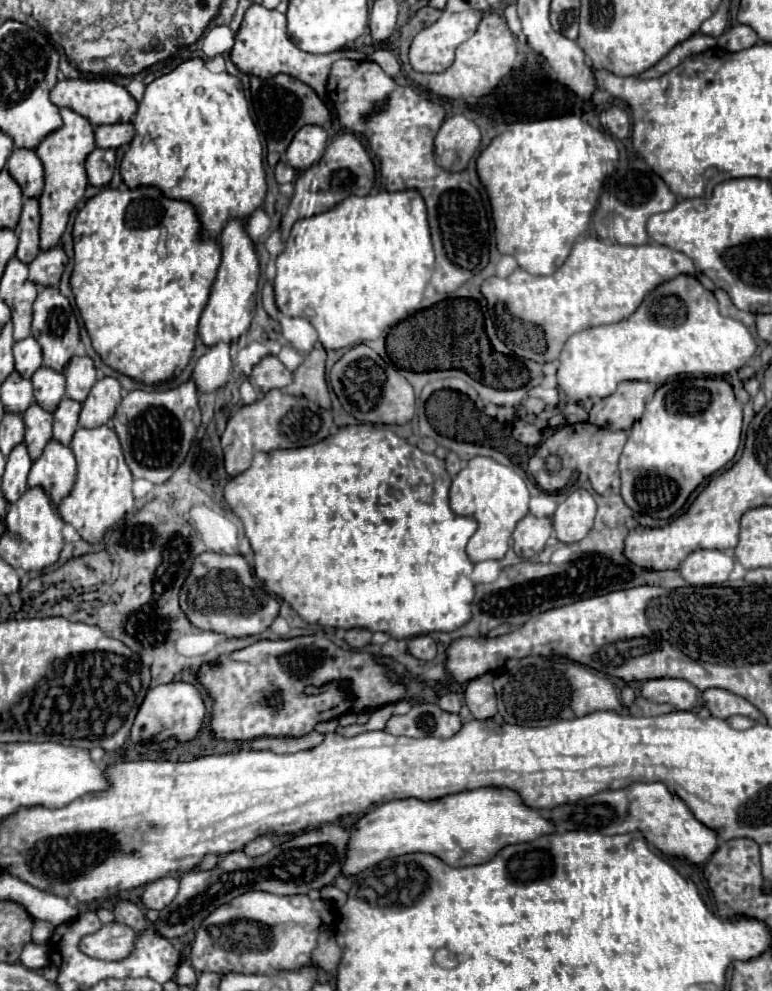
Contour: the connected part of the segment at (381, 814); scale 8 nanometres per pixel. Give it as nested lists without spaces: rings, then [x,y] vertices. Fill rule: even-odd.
[[[485,787],[447,795],[435,801],[389,801],[377,805],[357,823],[347,827],[347,831],[349,843],[341,873],[345,877],[353,877],[383,859],[407,853],[429,853],[451,867],[481,865],[493,859],[505,845],[533,841],[545,833],[551,833],[553,827],[535,809],[525,807],[515,791]]]

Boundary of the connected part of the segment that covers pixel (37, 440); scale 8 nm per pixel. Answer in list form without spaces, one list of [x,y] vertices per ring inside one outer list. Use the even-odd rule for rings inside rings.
[[[33,403],[23,413],[23,421],[25,421],[25,445],[29,449],[31,459],[37,459],[37,455],[41,455],[45,443],[53,437],[51,435],[53,415],[47,409],[43,409],[39,403]]]

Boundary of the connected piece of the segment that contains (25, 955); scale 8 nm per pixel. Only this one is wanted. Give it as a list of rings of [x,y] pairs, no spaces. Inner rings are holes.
[[[29,943],[25,947],[25,951],[21,953],[21,959],[19,959],[27,969],[43,969],[49,965],[49,959],[47,959],[47,947],[39,947],[35,943]]]

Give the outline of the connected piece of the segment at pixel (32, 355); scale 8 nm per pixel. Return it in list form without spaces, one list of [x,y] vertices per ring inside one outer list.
[[[33,335],[17,341],[13,345],[13,357],[15,357],[15,369],[21,371],[21,375],[31,377],[33,371],[37,371],[37,367],[41,367],[43,359],[41,359],[41,345],[37,343],[37,339]]]

